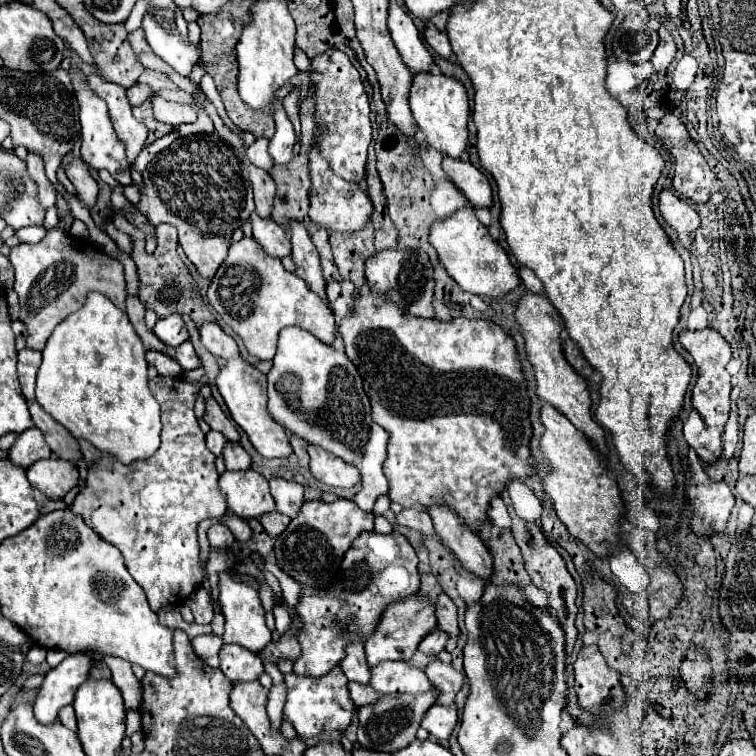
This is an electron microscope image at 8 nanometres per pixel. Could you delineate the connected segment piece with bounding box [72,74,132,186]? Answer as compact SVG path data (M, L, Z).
M72 74L72 84L76 90L76 98L80 102L80 124L82 124L82 160L96 170L106 168L112 178L116 178L122 186L130 186L132 178L130 178L130 162L126 158L126 148L120 142L120 138L116 136L108 110L106 110L106 102L102 98L98 98L96 94L90 92L86 80L82 80L80 76Z

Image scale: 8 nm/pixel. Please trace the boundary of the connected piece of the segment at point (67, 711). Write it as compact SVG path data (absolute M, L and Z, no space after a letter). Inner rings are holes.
M72 704L64 706L60 712L58 712L58 718L62 724L66 724L70 730L76 730L76 718L74 718L74 708Z

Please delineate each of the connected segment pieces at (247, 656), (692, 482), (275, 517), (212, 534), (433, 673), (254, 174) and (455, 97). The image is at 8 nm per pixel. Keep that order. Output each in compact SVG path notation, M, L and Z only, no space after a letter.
M224 644L220 650L220 670L232 680L232 682L246 682L246 680L258 680L260 674L264 674L262 660L236 644Z
M689 448L686 462L690 464L690 479L685 482L685 496L692 506L690 530L696 536L720 534L726 528L726 520L734 506L734 496L724 482L712 482L694 449Z
M270 512L270 514L264 514L262 518L260 518L260 524L264 526L264 530L266 530L266 534L268 536L272 536L272 538L276 538L278 534L282 534L284 530L286 530L286 526L290 524L290 518L288 516L282 516L280 512Z
M214 524L208 530L208 542L212 548L230 548L234 542L234 536L224 524Z
M432 660L426 668L426 676L428 680L440 690L440 692L452 692L458 694L462 684L464 684L464 676L460 672L456 672L452 668L452 664L442 662L442 660Z
M250 162L244 168L250 174L250 182L252 182L252 190L254 190L254 202L256 202L256 214L262 218L270 218L272 202L274 202L274 194L276 194L274 180L270 178L270 174L266 170L260 170Z
M416 74L410 90L410 110L426 144L450 158L460 158L468 146L468 94L466 88L444 74Z

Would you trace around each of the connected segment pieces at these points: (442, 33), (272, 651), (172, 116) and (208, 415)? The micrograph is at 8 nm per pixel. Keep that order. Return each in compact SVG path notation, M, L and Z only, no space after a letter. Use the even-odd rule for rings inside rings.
M448 12L434 14L434 18L430 18L430 22L426 22L426 28L424 28L424 40L442 58L450 58L450 54L452 54L448 36L446 36L446 20L448 20Z
M292 610L290 616L292 616L292 622L288 630L276 642L270 642L264 650L258 652L262 660L270 664L278 664L280 660L296 660L298 654L302 652L302 648L298 646L298 632L302 630L302 620L298 618L296 610Z
M158 94L150 96L152 102L152 112L154 118L162 124L170 124L170 126L180 126L184 122L196 122L196 112L190 106L182 106L176 102L168 102L164 98L160 98Z
M212 396L206 400L204 420L206 420L206 424L208 424L212 430L222 432L228 440L232 440L232 442L238 442L238 440L240 440L240 434L238 434L234 422L222 412L222 408L218 406L218 402L216 402Z

